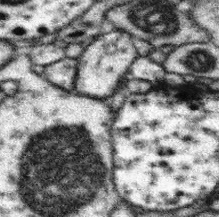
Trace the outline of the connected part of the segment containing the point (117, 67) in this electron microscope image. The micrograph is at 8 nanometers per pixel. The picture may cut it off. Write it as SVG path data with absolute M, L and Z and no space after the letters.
M115 29L93 39L78 58L77 75L71 90L79 90L81 95L98 100L105 100L107 96L111 96L118 89L123 74L129 73L129 68L139 57L132 38L127 32Z

